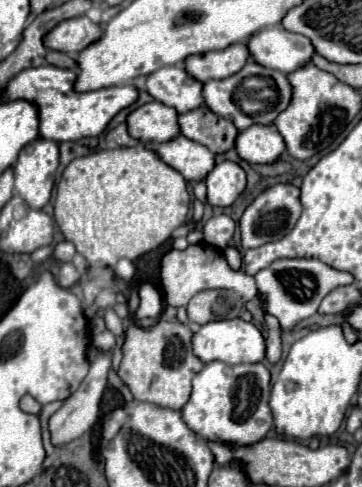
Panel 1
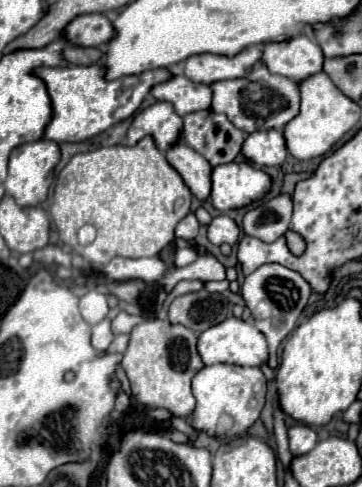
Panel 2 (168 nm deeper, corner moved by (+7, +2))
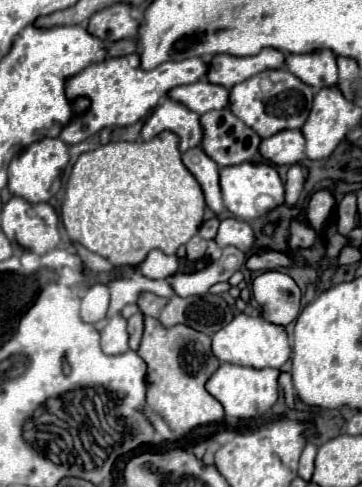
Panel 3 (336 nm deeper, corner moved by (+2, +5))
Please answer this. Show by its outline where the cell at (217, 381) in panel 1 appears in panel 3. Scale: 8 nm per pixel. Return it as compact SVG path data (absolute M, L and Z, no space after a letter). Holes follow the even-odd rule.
M220 364L220 368L208 378L206 390L224 406L226 416L232 418L256 418L272 408L278 400L278 370L274 368L246 368L236 364Z

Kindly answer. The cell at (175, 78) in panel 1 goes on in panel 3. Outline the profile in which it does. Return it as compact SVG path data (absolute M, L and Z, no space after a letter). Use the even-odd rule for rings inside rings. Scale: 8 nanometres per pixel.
M198 80L192 84L176 86L168 92L170 98L182 102L186 108L196 114L206 114L210 110L222 110L228 106L228 90L224 86L216 86L208 80Z

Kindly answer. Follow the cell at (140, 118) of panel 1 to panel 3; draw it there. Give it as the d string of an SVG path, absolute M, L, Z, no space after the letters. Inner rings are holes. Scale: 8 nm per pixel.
M164 100L156 106L156 110L148 116L148 120L142 126L142 140L150 140L156 134L170 130L178 136L180 152L186 152L200 144L202 140L202 128L200 128L200 116L180 102Z

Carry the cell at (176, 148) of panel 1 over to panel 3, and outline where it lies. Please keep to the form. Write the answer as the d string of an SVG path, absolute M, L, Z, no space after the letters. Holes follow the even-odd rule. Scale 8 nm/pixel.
M194 148L182 154L184 166L192 172L192 176L198 180L206 204L214 214L220 214L224 210L222 196L220 196L220 184L218 184L218 164L204 154L202 148Z

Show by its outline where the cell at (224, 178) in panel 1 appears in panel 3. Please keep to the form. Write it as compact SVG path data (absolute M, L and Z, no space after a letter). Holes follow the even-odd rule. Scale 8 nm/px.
M242 162L238 166L226 166L220 168L220 188L222 188L222 200L224 200L224 210L228 208L236 218L242 220L252 220L258 218L260 212L256 208L256 198L258 196L270 196L274 200L274 206L284 202L284 184L276 172L274 166L258 162Z

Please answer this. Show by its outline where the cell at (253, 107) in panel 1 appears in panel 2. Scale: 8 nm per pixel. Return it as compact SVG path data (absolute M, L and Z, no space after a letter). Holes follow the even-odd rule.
M261 63L249 77L243 77L241 81L217 81L217 85L211 85L213 89L213 105L211 109L215 113L223 113L245 133L253 133L259 129L283 129L293 117L299 113L299 83L283 77L273 75L269 69Z

